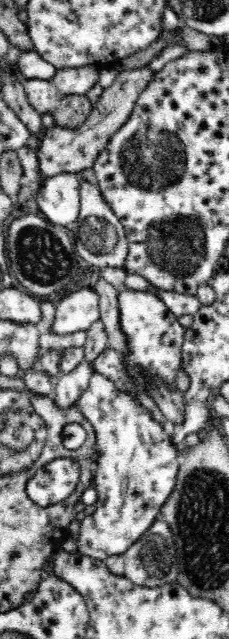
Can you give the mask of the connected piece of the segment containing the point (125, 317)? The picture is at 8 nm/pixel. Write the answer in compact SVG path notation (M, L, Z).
M124 288L119 291L118 306L121 328L129 344L129 353L122 357L128 374L144 387L147 394L146 387L153 378L163 380L163 384L167 384L169 388L177 388L175 374L182 365L186 328L170 313L165 302L149 290L142 292Z

